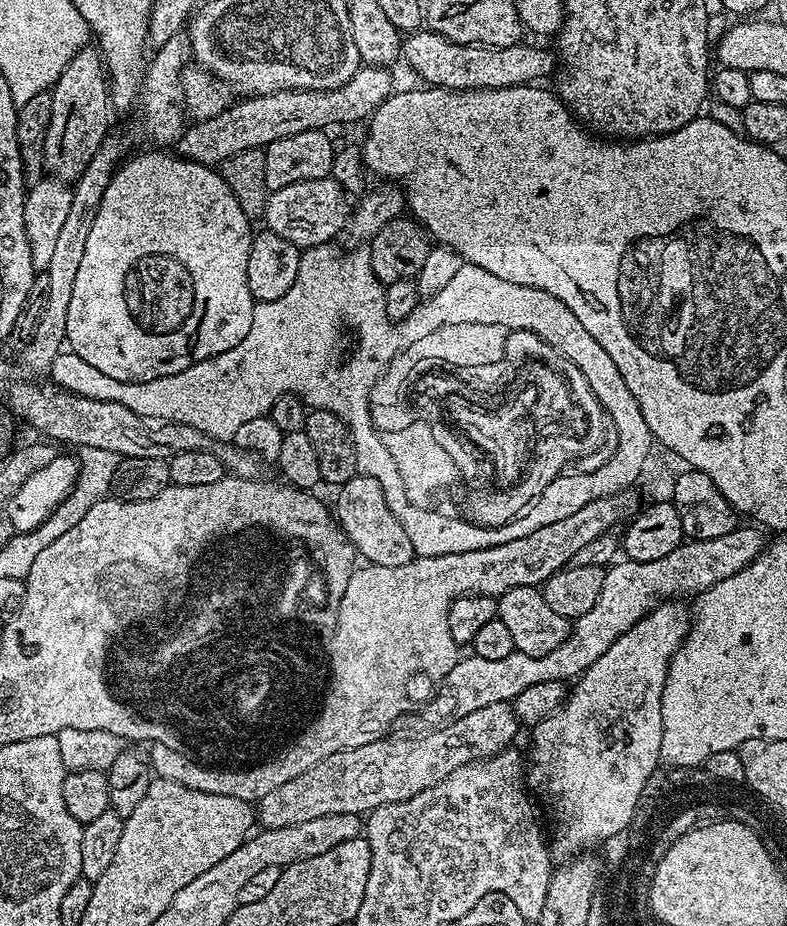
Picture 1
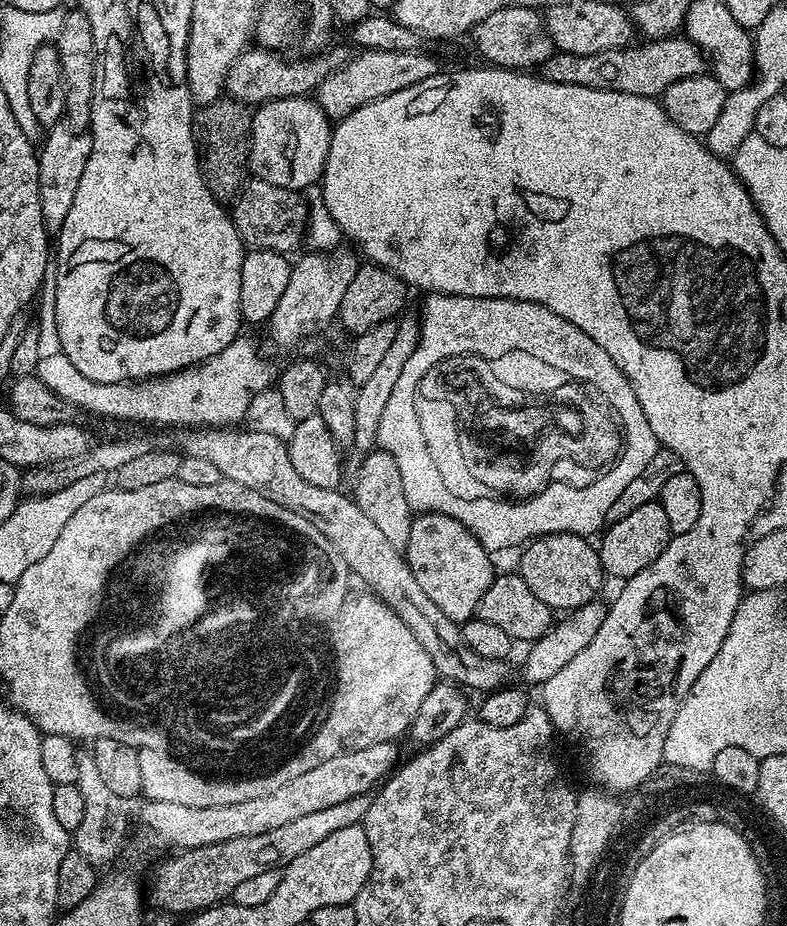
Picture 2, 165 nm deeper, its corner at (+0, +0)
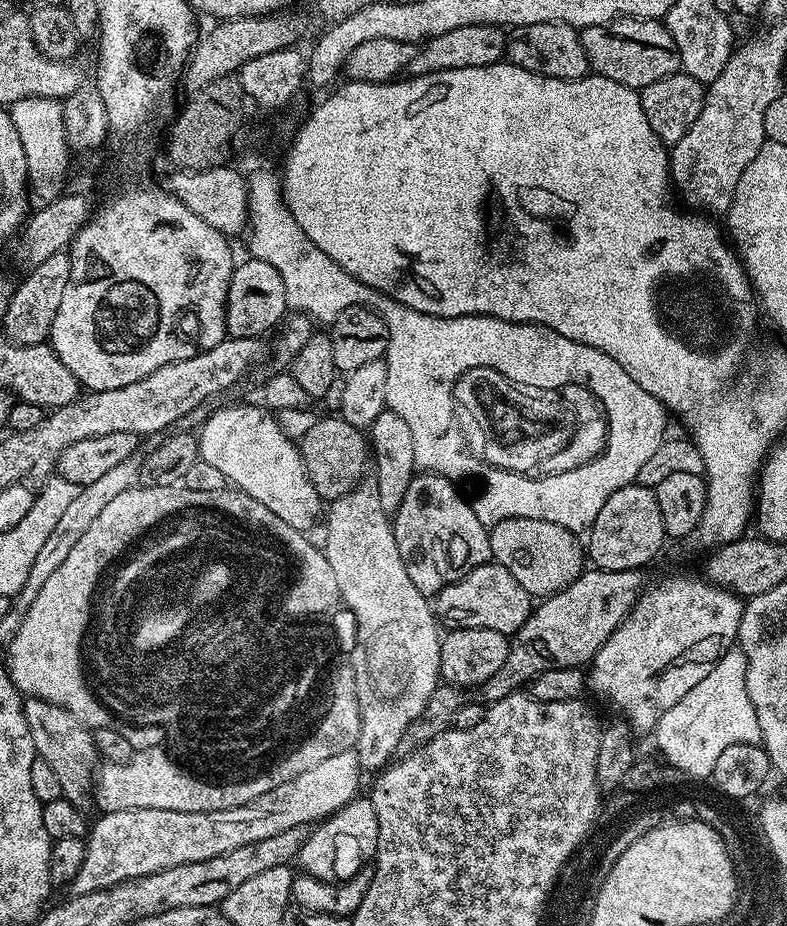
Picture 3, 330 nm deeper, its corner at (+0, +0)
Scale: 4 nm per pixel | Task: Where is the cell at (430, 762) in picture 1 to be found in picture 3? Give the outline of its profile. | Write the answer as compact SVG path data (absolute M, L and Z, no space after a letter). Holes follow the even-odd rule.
M355 751L334 754L334 758L325 758L318 766L310 766L302 774L290 778L290 782L282 782L282 786L274 786L266 794L254 798L254 802L246 802L246 806L238 806L234 810L214 810L213 812L187 812L186 810L118 810L97 815L95 824L91 825L86 837L84 849L86 858L82 862L82 870L78 870L72 879L71 891L75 895L90 894L91 891L106 890L118 886L130 879L142 878L167 868L181 866L182 863L204 862L206 859L226 855L244 843L258 843L264 838L271 838L284 830L294 827L312 826L321 820L333 816L342 806L357 799L360 788L362 769L360 759Z

